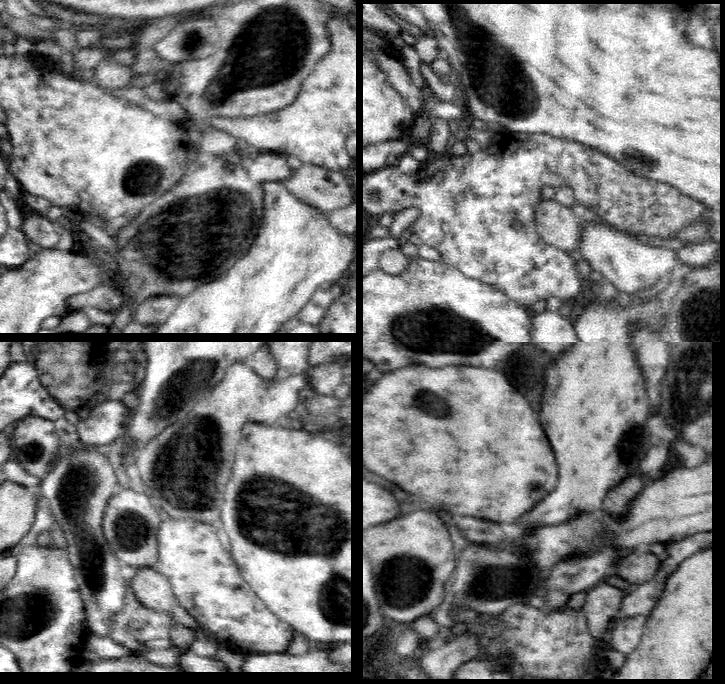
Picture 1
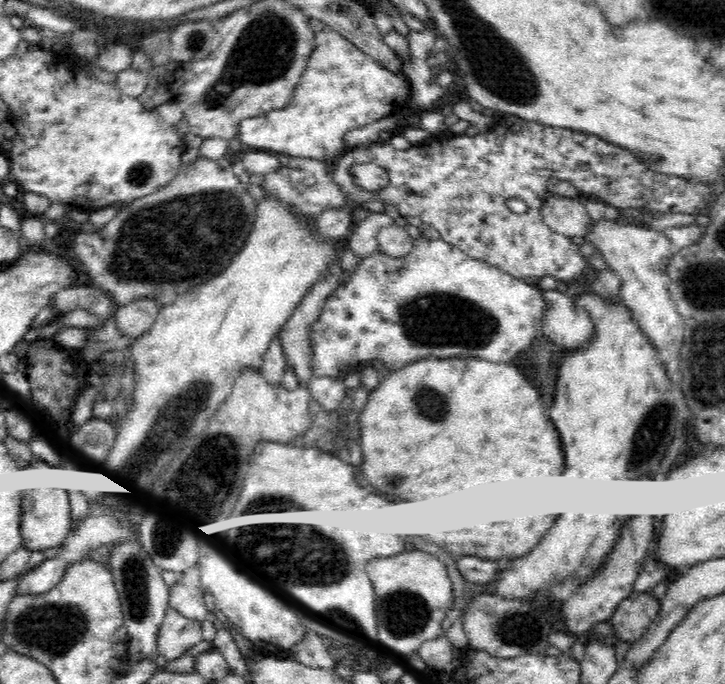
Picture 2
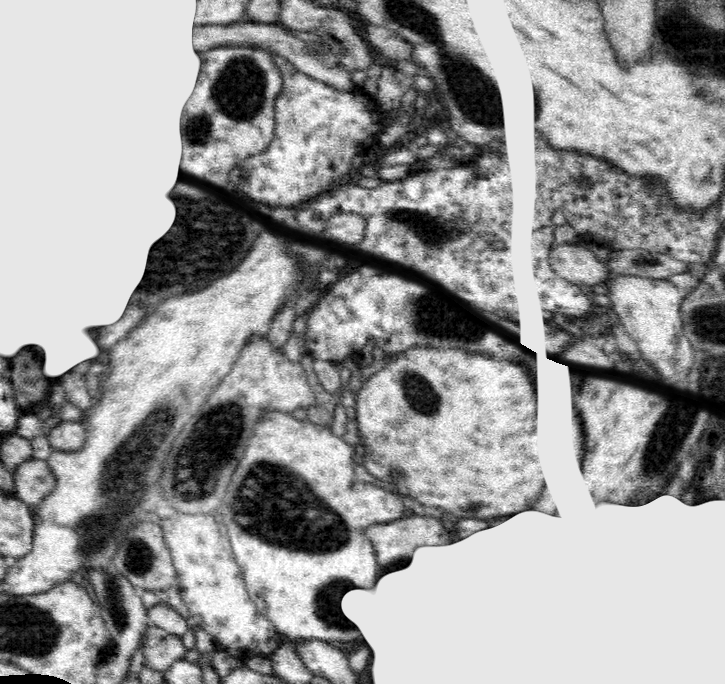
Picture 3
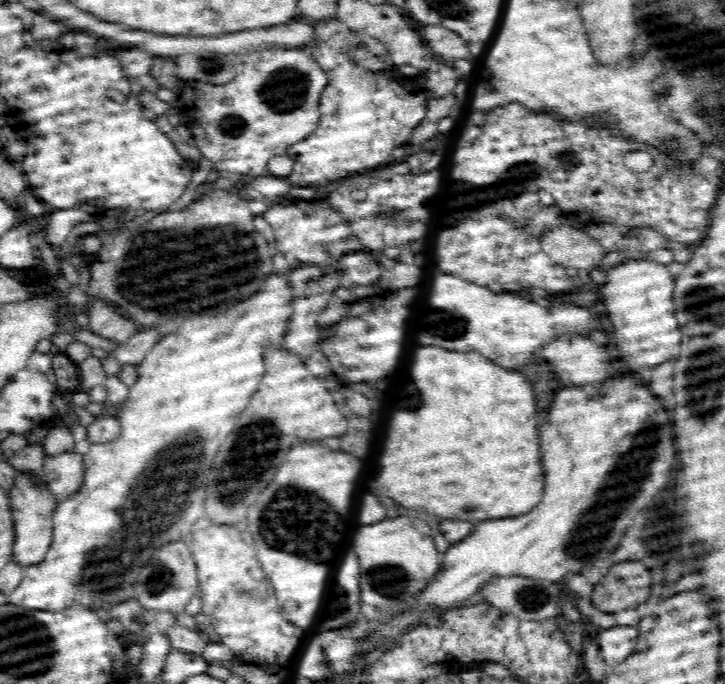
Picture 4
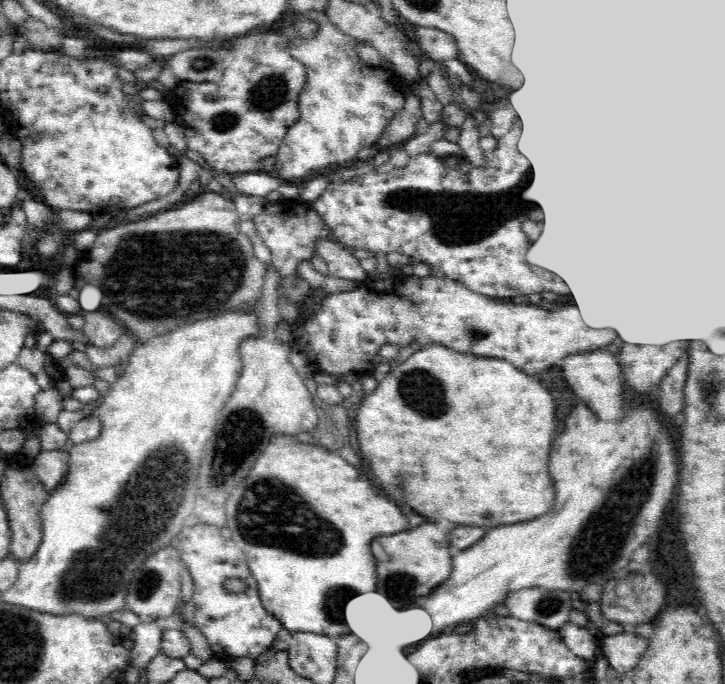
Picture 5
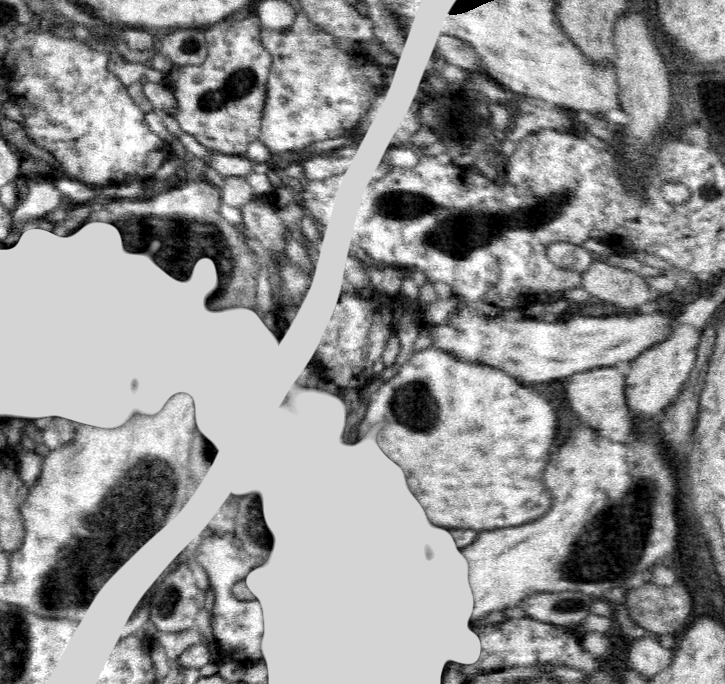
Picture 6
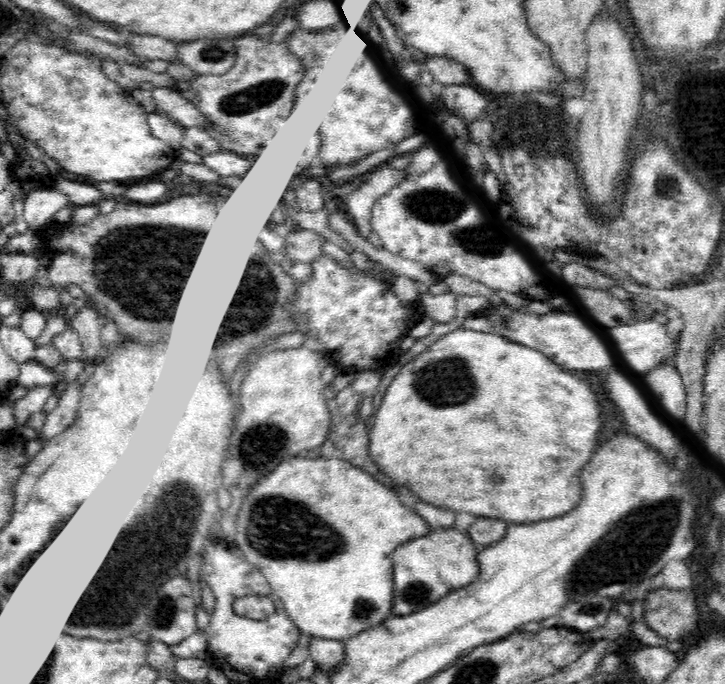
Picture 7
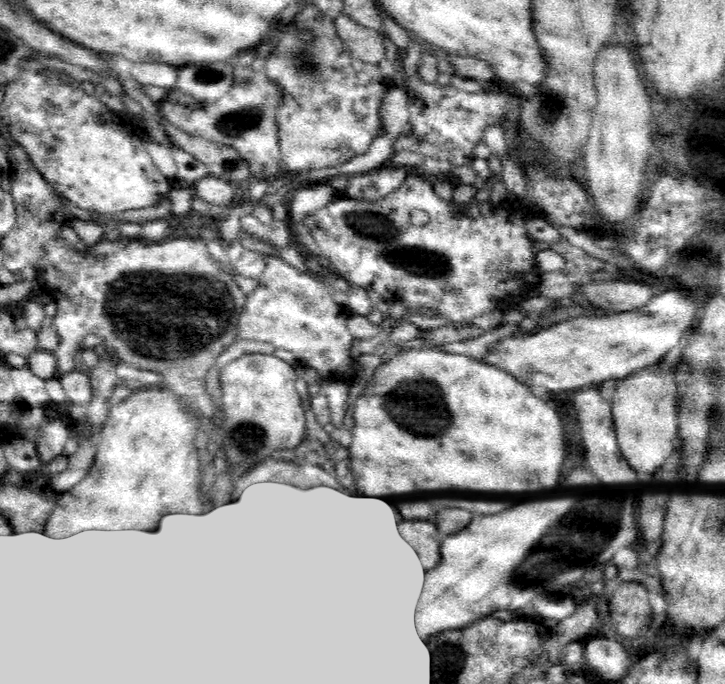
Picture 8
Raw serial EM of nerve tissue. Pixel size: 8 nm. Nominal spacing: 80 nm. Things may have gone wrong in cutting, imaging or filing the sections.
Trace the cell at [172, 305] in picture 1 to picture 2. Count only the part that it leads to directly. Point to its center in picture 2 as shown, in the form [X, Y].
[133, 321]

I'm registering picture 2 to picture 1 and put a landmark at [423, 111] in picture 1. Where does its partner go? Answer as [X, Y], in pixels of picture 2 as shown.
[418, 91]

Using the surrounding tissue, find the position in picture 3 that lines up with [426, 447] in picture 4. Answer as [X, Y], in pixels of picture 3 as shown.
[439, 449]

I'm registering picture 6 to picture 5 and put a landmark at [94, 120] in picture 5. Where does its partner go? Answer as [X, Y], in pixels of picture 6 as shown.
[97, 97]

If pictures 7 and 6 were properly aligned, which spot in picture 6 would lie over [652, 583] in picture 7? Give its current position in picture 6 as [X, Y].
[636, 585]

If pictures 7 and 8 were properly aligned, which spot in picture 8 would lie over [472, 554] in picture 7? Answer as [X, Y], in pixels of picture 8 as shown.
[440, 540]

